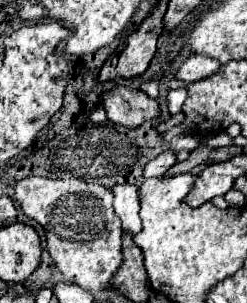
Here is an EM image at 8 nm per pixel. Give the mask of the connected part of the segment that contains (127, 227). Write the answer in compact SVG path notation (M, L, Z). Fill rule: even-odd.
M114 185L114 211L122 219L122 231L132 237L140 233L140 201L136 185Z

